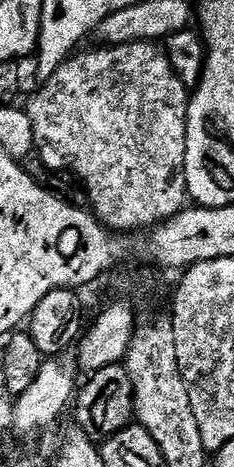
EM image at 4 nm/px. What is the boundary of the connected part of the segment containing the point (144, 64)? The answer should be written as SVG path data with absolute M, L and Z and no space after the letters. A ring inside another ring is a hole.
M136 40L130 44L110 44L96 47L91 49L90 52L78 51L70 56L68 60L64 60L42 83L45 85L34 94L33 101L27 104L27 111L33 127L35 152L49 168L74 172L85 191L89 193L92 215L96 216L106 228L117 234L148 230L162 224L164 220L170 220L174 214L182 211L187 204L185 139L187 138L187 114L189 113L191 92L190 89L183 86L183 82L179 82L179 78L175 78L175 70L171 70L168 55L162 49L160 52L157 49L160 47L156 43L147 40Z

